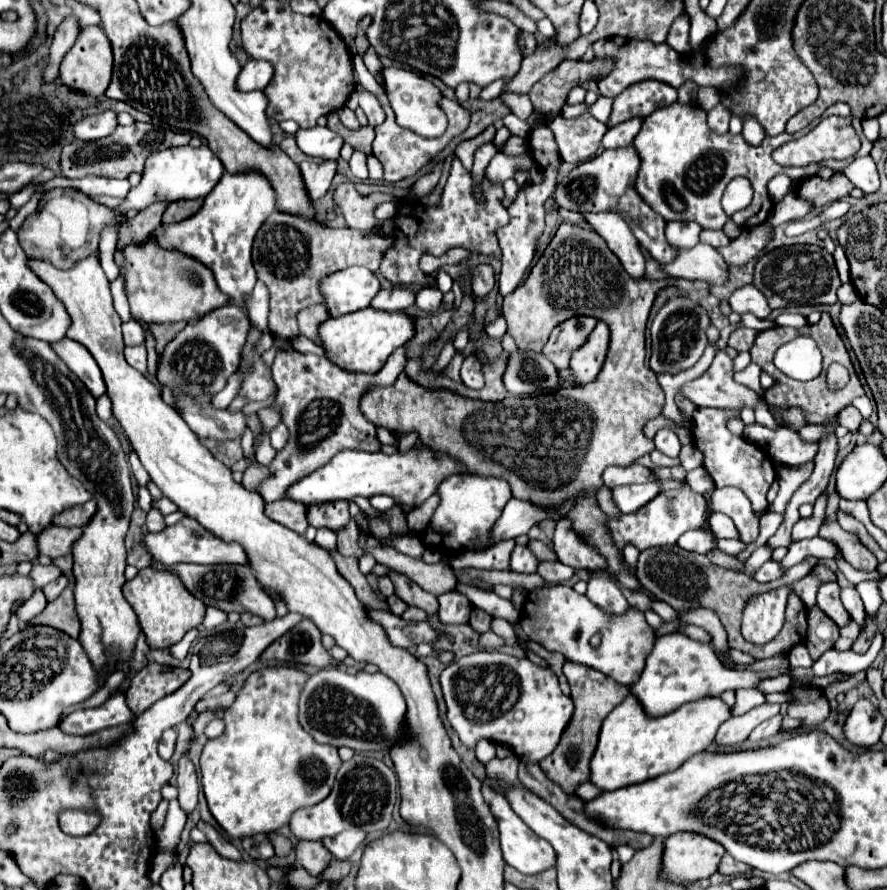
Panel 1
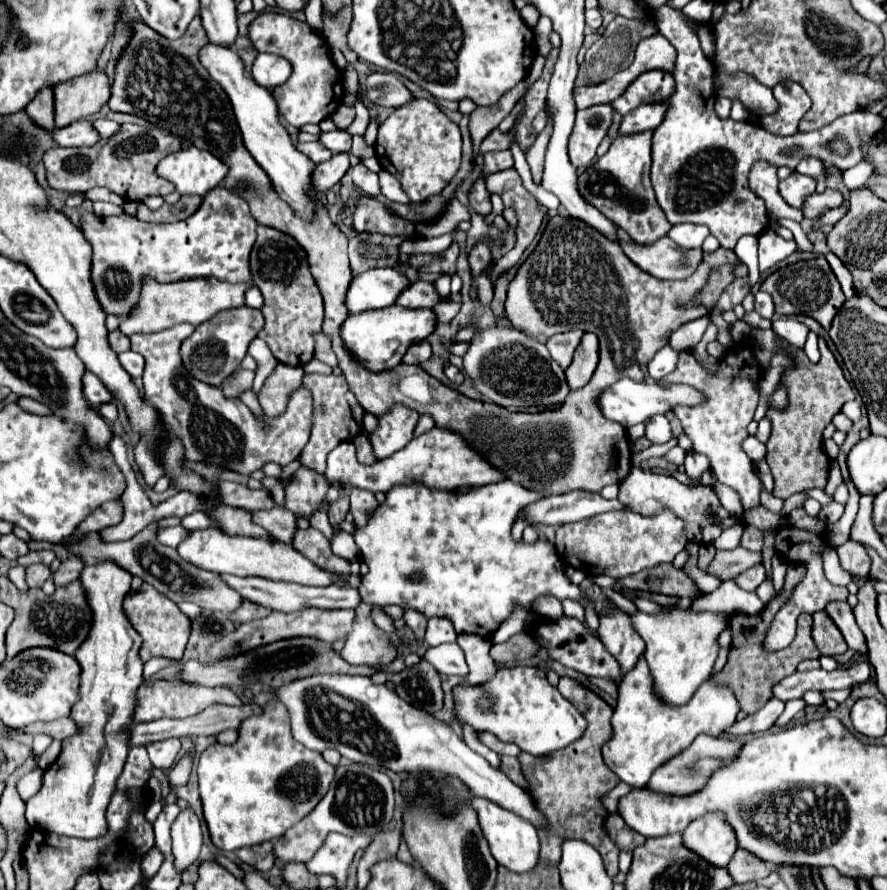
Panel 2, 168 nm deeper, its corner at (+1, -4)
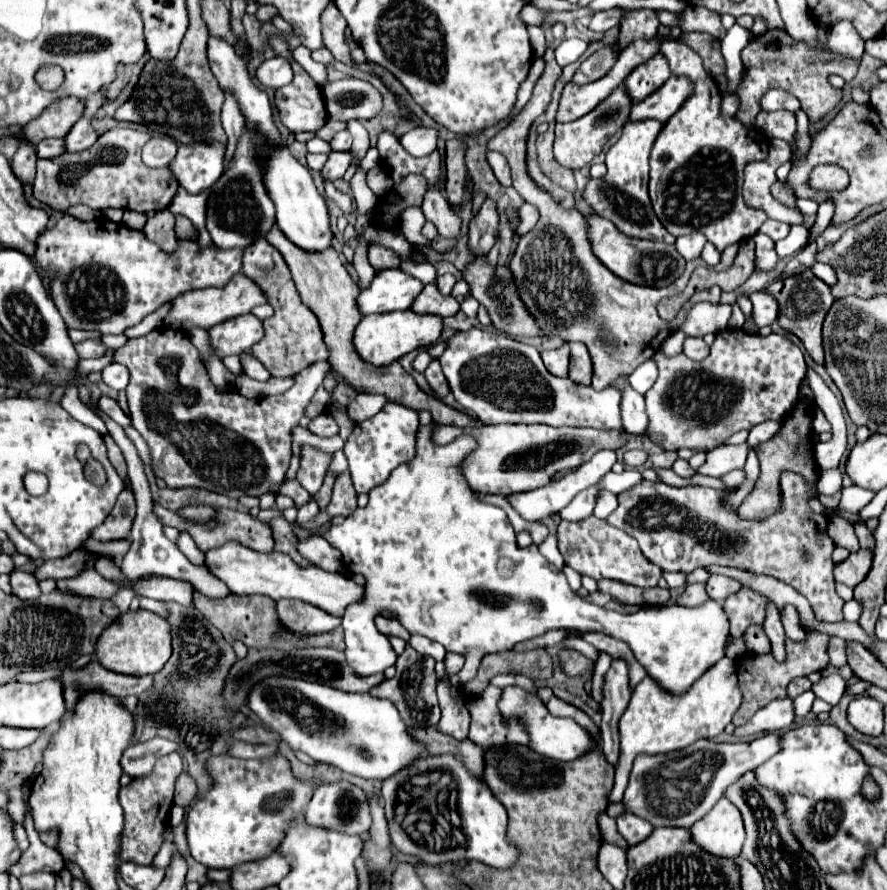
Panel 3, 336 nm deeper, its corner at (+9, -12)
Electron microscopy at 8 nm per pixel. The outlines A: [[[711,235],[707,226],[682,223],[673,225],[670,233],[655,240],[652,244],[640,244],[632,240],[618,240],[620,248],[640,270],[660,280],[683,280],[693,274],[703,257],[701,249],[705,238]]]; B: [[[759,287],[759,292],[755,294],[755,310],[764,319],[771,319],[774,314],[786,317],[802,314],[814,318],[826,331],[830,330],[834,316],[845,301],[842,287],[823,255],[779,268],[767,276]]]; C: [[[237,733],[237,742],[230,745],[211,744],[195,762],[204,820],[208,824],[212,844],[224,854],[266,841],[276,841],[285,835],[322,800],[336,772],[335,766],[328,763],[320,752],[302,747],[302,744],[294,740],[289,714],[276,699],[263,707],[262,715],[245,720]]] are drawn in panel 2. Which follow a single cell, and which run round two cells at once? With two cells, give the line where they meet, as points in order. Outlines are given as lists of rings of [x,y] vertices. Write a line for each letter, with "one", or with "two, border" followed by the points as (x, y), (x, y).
A: two, border (667, 236), (681, 247), (700, 248)
B: two, border (759, 290), (762, 289), (772, 299), (775, 313)
C: one

